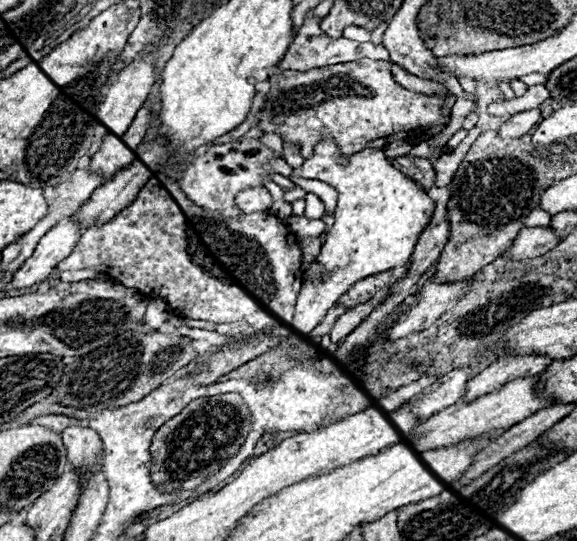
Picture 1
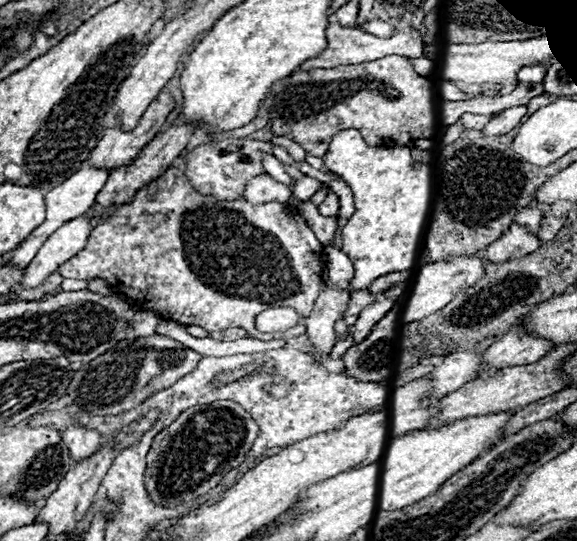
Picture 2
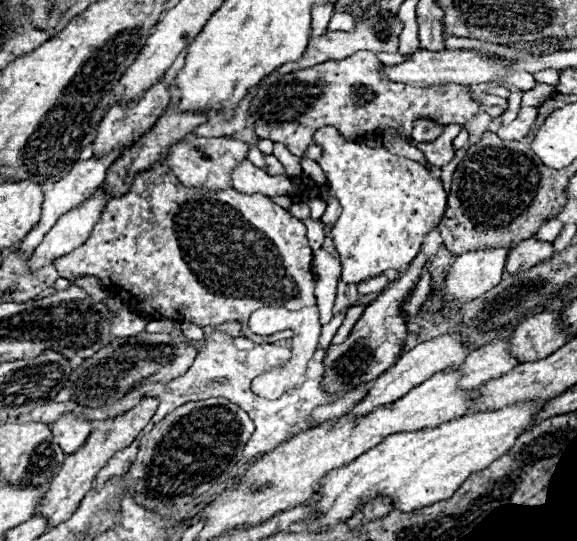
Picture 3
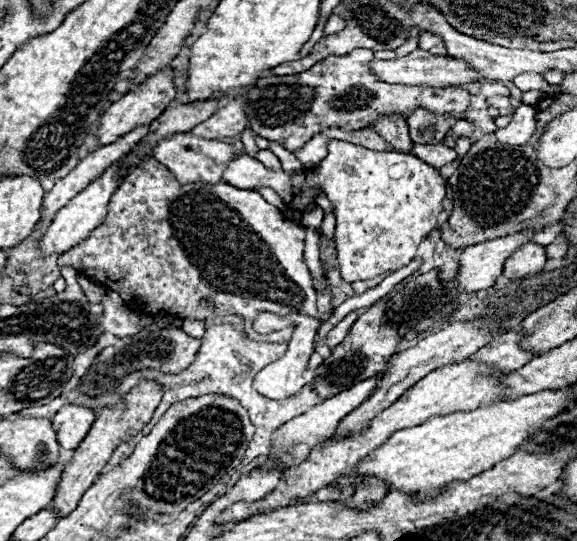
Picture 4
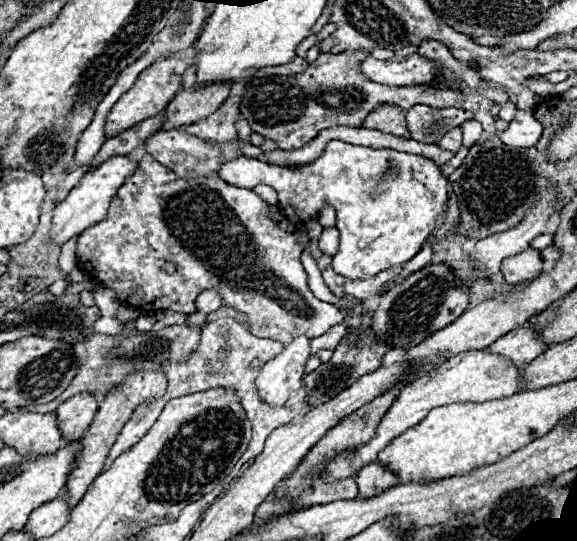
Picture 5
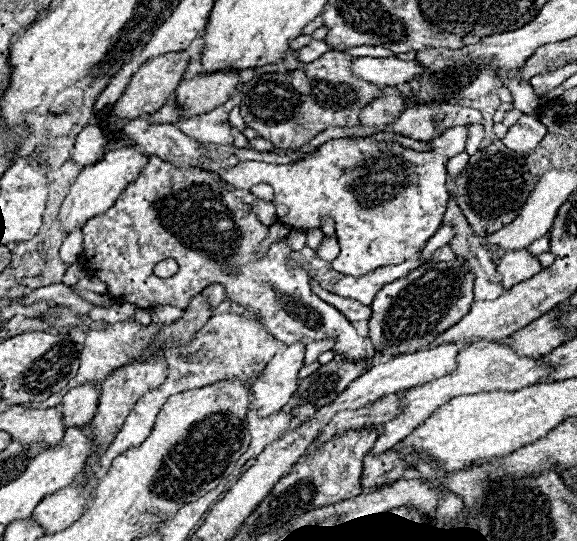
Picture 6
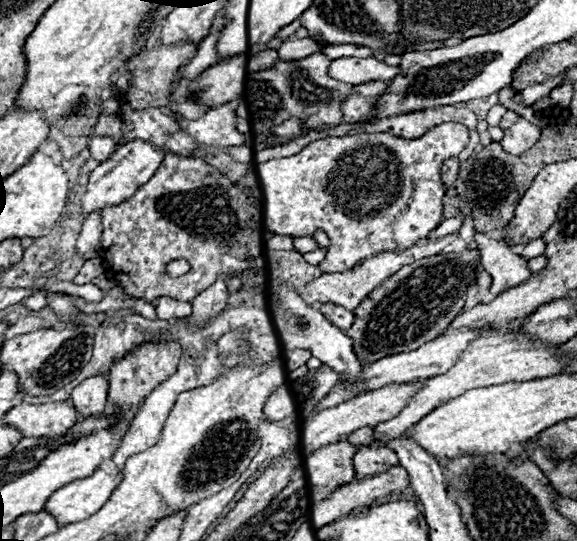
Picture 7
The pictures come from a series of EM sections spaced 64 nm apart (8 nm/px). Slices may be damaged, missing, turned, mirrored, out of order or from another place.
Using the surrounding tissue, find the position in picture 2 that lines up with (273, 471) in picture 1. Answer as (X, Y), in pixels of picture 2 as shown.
(273, 480)

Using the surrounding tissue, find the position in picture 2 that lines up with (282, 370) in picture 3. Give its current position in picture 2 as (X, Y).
(292, 371)

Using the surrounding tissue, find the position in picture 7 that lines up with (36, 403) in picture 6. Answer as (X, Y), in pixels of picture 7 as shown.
(43, 402)

